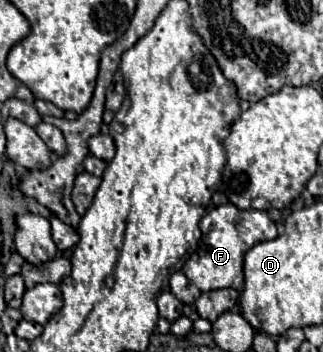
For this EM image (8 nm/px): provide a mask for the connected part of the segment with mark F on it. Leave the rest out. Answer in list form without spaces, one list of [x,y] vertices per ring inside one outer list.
[[[228,203],[222,207],[214,207],[208,211],[200,221],[202,239],[196,249],[196,253],[186,261],[182,267],[184,275],[200,289],[200,291],[214,291],[214,289],[242,289],[244,287],[244,273],[242,273],[242,261],[244,253],[254,247],[260,241],[274,239],[278,235],[274,221],[268,217],[266,211],[258,209],[238,209],[236,205]]]

